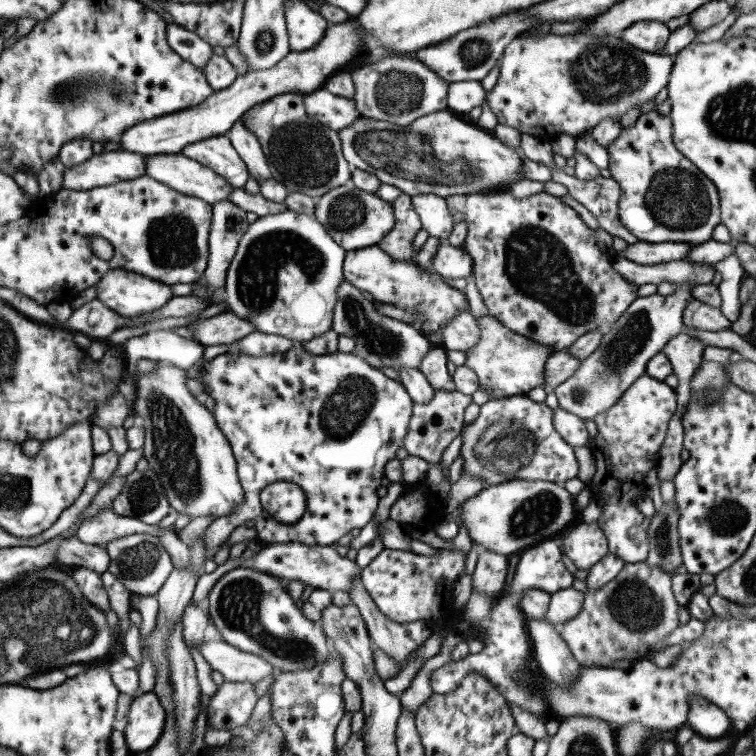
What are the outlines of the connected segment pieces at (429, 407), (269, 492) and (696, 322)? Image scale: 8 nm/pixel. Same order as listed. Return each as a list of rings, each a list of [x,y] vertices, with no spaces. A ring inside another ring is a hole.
[[[434,390],[433,397],[428,404],[412,404],[411,417],[407,423],[407,433],[403,437],[402,447],[410,456],[417,456],[429,464],[438,463],[443,449],[460,433],[463,426],[463,411],[471,403],[470,396],[459,392]]]
[[[277,481],[259,491],[260,506],[275,522],[291,526],[305,512],[305,493],[292,482]]]
[[[691,298],[681,314],[684,326],[691,328],[703,329],[706,332],[719,332],[730,328],[730,323],[723,314],[720,308],[707,306],[695,298]]]

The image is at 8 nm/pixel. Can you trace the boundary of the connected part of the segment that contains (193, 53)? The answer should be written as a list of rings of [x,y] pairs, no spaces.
[[[167,23],[165,27],[166,42],[175,54],[191,65],[203,70],[205,62],[211,57],[211,45],[201,40],[193,32],[185,30],[175,23]]]

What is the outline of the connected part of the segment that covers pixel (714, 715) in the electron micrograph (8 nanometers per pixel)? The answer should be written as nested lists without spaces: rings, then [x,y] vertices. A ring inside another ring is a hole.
[[[704,698],[689,700],[685,725],[689,726],[694,734],[709,739],[720,738],[725,736],[729,722],[729,717],[709,700]]]

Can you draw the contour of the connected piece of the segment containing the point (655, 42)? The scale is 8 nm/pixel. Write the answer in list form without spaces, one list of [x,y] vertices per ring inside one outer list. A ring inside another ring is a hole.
[[[637,21],[617,34],[627,44],[648,53],[664,53],[669,28],[659,21]]]

